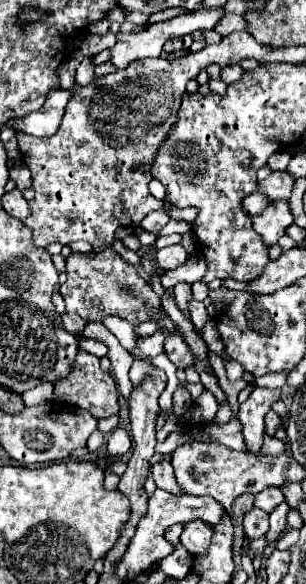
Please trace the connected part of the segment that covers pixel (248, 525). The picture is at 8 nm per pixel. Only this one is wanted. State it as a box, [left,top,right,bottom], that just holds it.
[242,507,268,539]

